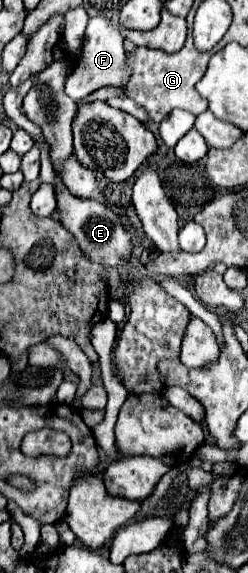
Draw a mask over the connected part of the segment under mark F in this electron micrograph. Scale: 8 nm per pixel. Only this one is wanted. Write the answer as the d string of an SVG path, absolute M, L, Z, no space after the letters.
M89 18L87 30L85 30L85 40L83 40L83 66L77 66L73 70L73 74L67 78L65 92L77 102L79 98L83 98L103 86L121 86L123 78L127 78L127 76L129 76L129 72L125 66L125 50L123 50L121 32L103 18Z

